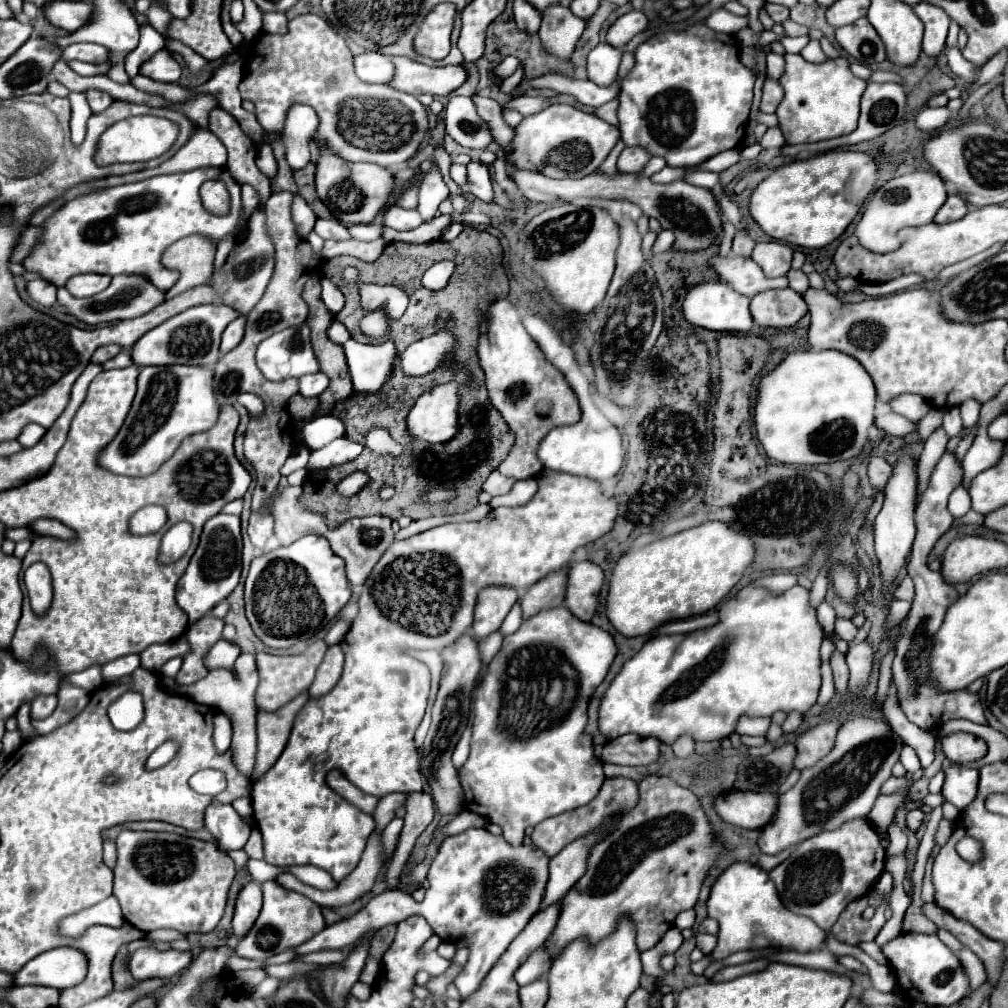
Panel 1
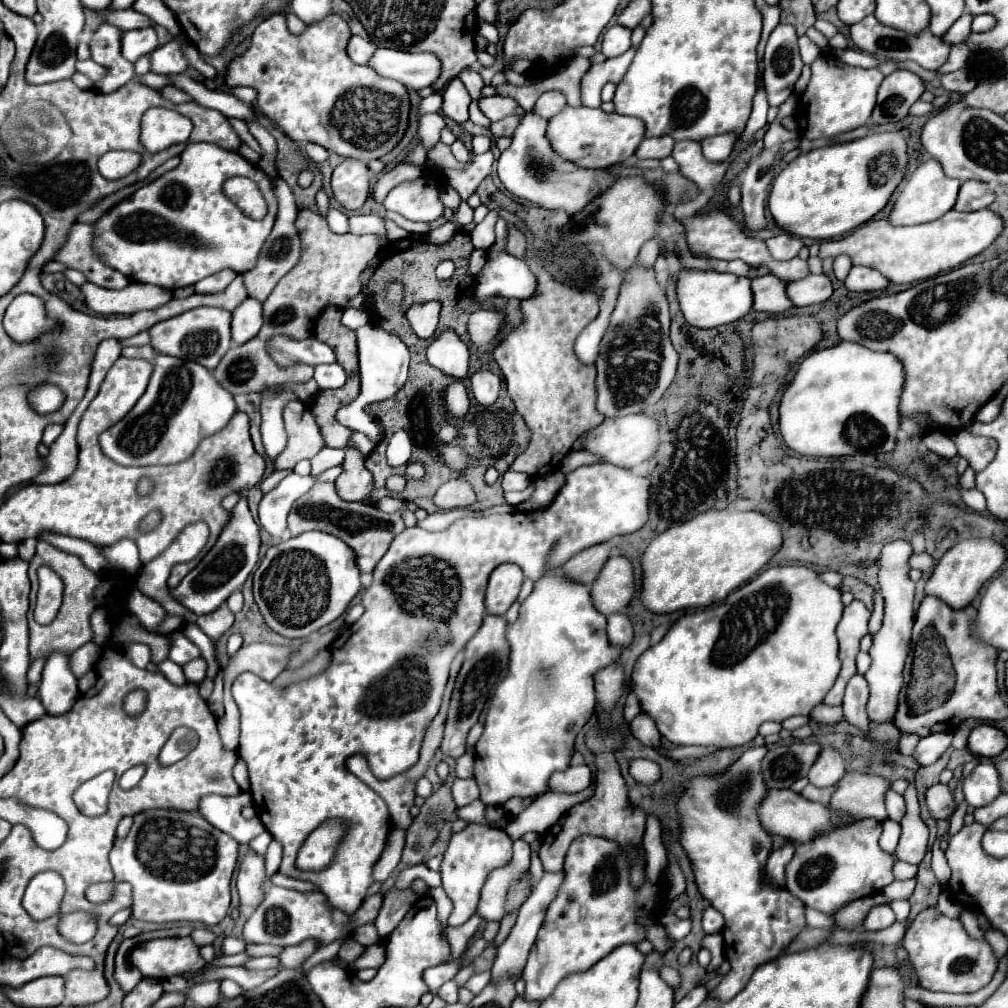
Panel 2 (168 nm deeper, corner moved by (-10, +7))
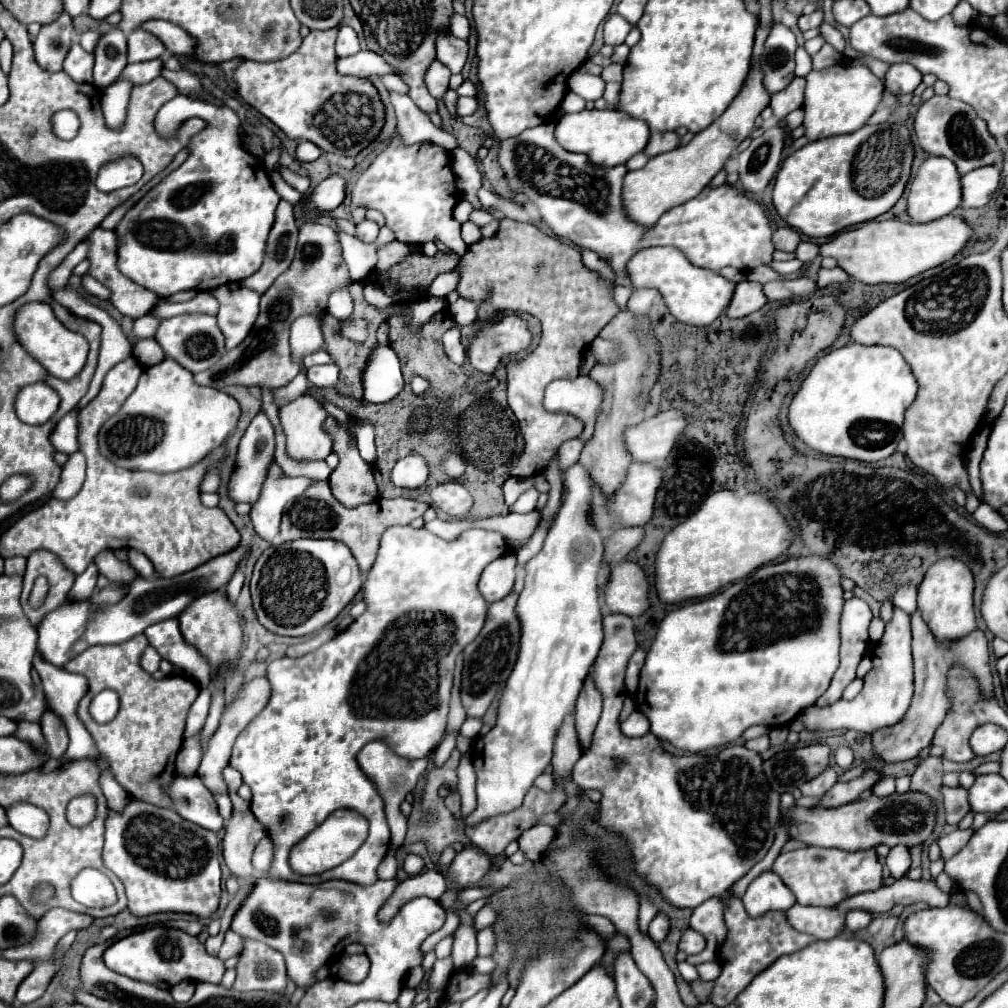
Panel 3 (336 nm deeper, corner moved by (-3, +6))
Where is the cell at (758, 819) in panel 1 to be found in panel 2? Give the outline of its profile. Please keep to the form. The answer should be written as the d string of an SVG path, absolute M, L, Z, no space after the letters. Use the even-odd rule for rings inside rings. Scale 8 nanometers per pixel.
M768 790L764 802L760 802L758 806L758 818L768 830L768 834L778 834L792 842L808 842L830 830L832 812L828 806L814 804L792 790Z

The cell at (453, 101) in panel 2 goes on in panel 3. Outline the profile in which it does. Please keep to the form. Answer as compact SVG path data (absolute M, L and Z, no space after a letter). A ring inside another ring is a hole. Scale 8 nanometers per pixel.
M435 59L429 65L429 69L425 71L425 85L427 85L429 93L435 99L441 99L443 93L449 89L449 77L451 77L449 67L445 67L443 63L439 63L439 59Z

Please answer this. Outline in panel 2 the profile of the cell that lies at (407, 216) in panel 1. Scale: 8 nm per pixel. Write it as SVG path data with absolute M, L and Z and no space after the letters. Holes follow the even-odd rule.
M426 174L418 180L392 188L384 198L386 210L400 212L412 222L432 222L440 218L444 206L438 200L440 180L436 180L436 176L440 174Z

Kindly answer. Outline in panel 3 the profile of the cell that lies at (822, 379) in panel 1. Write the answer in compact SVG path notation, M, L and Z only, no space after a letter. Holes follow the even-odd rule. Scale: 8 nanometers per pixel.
M845 345L821 357L789 407L789 425L823 455L875 463L889 457L903 437L905 411L917 397L917 379L893 347Z

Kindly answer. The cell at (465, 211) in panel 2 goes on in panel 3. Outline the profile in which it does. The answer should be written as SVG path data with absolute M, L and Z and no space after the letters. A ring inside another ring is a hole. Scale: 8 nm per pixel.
M467 221L465 225L463 225L463 241L467 243L467 245L473 245L473 243L477 243L477 241L481 241L481 229L475 225L475 223L471 223L471 221Z

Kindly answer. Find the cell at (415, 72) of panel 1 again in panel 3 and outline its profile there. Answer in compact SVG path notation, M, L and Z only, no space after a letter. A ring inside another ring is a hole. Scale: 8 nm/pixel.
M365 49L359 51L353 57L337 57L337 71L341 75L355 75L355 77L369 77L369 75L385 75L395 73L393 67L389 67L381 55L375 55L373 51Z

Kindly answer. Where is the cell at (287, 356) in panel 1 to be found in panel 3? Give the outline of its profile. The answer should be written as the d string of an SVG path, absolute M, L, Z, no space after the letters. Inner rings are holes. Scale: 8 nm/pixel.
M321 349L321 351L315 351L315 353L311 353L311 355L305 357L305 367L309 369L309 367L313 367L313 365L321 365L321 363L329 363L329 361L331 361L329 353Z

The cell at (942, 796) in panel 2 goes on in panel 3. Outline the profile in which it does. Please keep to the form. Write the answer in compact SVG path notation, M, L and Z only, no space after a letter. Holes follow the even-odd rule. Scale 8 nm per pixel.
M943 787L943 797L945 797L945 817L947 817L947 823L951 825L957 825L969 811L969 799L967 799L967 789L963 787Z

